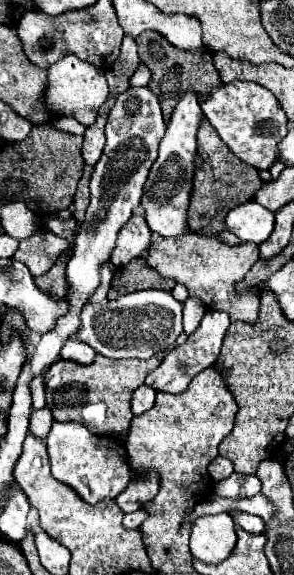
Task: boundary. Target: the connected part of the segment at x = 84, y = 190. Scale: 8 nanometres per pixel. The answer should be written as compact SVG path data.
M84 166L82 178L80 178L80 182L78 182L78 192L76 192L76 196L74 196L74 216L76 216L78 222L82 220L82 214L86 212L86 206L88 206L88 202L90 202L88 182L90 182L92 168L94 168L94 166Z

